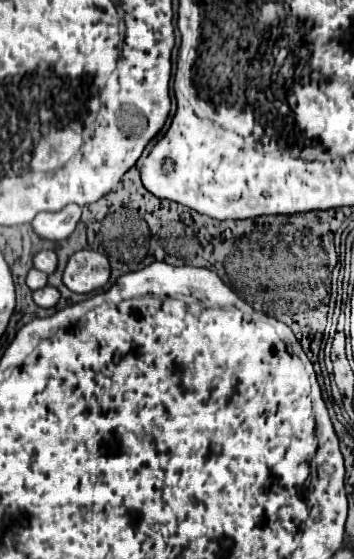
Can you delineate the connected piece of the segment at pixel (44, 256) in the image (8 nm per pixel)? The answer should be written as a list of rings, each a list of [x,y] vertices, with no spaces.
[[[40,251],[36,257],[34,257],[34,267],[44,271],[44,273],[54,273],[56,271],[56,265],[58,265],[58,259],[56,259],[56,253],[54,251]]]

